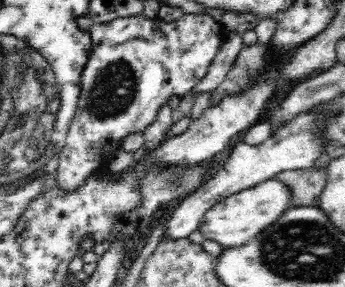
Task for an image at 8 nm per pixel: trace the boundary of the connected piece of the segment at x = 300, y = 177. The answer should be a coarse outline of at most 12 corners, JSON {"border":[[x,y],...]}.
{"border":[[299,168],[274,176],[291,191],[291,206],[313,206],[327,168]]}

